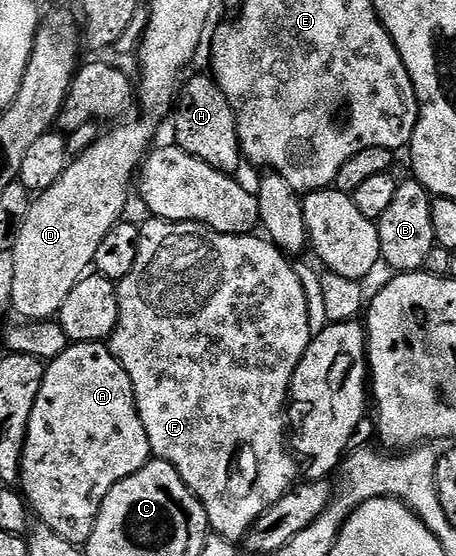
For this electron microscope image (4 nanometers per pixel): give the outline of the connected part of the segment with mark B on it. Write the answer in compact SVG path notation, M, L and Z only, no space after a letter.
M412 177L406 179L406 183L398 182L391 205L376 220L376 225L384 266L394 267L392 270L397 273L417 273L424 268L427 255L435 246L431 221L433 199L422 183Z

